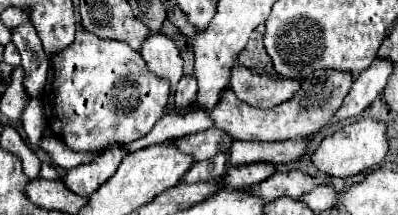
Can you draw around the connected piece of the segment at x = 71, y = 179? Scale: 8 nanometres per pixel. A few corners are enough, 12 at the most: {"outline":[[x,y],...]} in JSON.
{"outline":[[121,144],[71,168],[63,182],[89,196],[115,174],[127,152]]}

